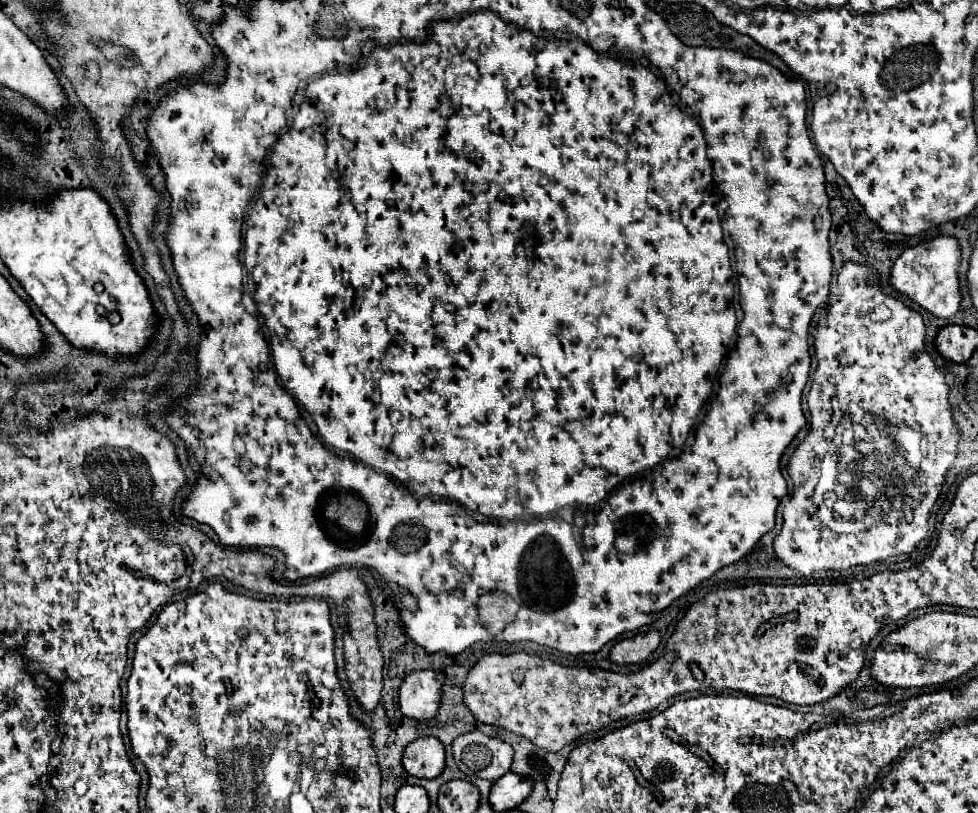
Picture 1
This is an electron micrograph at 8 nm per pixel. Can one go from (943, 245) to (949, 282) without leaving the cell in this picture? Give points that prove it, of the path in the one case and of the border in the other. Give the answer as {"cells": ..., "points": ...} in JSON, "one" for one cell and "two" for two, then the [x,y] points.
{"cells":"one","points":[[949,264]]}

